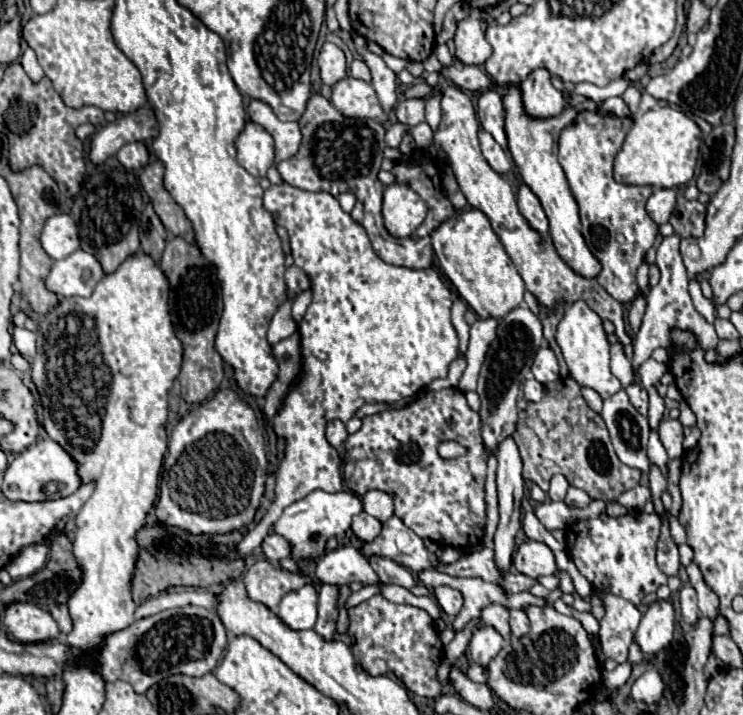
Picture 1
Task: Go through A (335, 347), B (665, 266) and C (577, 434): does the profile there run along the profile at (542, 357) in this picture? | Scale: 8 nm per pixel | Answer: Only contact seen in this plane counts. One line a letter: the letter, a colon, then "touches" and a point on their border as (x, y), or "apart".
A: apart
B: apart
C: touches (551, 381)

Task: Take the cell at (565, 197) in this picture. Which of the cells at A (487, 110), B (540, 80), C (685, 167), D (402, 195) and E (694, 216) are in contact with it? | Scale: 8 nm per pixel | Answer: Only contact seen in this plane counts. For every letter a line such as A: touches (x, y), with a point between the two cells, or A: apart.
A: touches (503, 124)
B: touches (529, 113)
C: apart
D: apart
E: apart

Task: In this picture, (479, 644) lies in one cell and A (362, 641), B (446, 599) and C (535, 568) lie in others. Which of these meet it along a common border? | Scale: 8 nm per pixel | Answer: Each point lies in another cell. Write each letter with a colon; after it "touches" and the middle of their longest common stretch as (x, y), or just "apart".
A: apart
B: apart
C: apart

